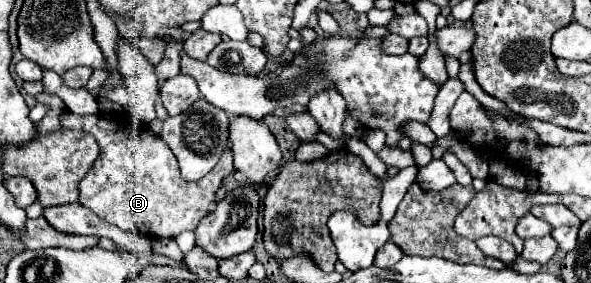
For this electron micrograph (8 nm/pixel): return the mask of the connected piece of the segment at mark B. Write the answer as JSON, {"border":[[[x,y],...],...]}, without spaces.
{"border":[[[66,111],[60,115],[60,123],[68,129],[92,133],[100,145],[98,159],[78,183],[80,205],[124,231],[138,231],[146,237],[176,237],[186,229],[194,231],[200,219],[216,207],[216,191],[222,179],[234,171],[232,153],[226,149],[208,175],[198,181],[184,181],[178,171],[178,161],[166,143],[126,111],[110,117],[84,117]]]}

